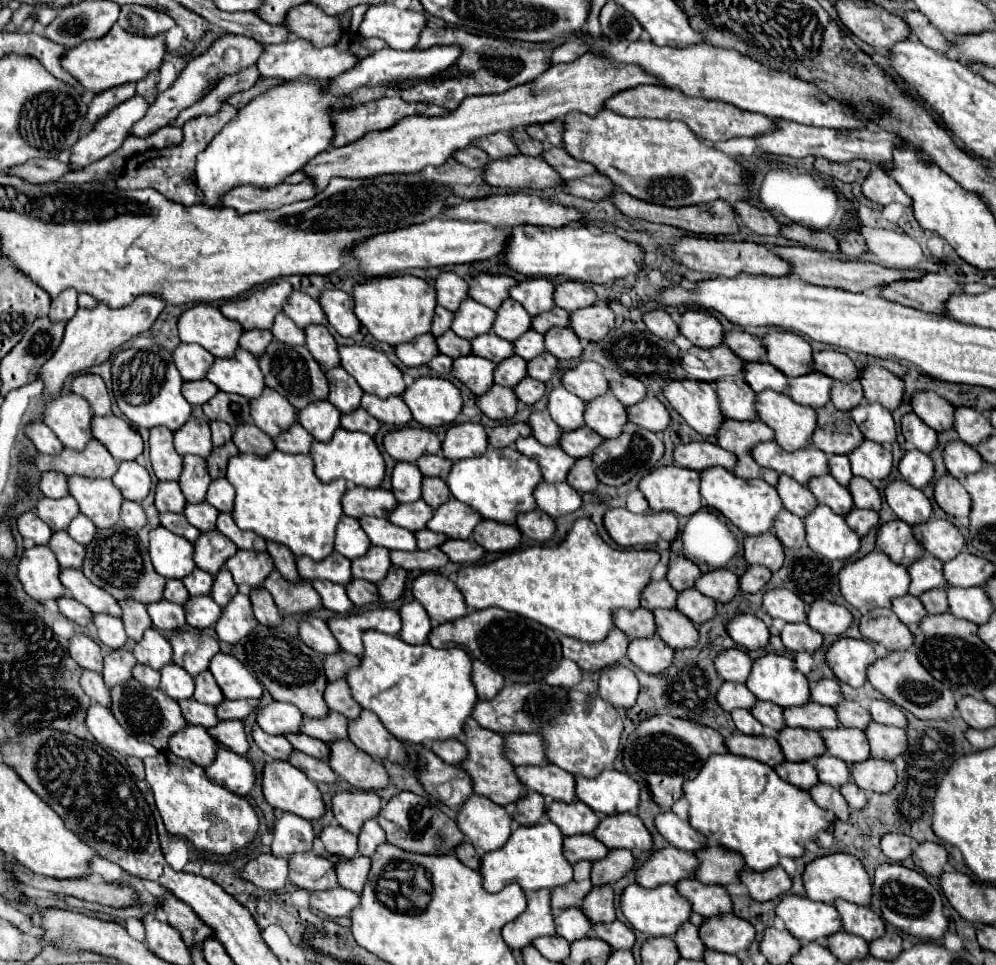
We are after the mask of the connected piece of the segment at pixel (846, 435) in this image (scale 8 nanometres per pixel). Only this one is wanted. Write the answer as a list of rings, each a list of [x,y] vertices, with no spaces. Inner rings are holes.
[[[822,407],[816,409],[816,419],[818,423],[816,431],[812,433],[812,443],[826,455],[834,453],[848,455],[864,439],[850,413],[828,411],[826,407]]]

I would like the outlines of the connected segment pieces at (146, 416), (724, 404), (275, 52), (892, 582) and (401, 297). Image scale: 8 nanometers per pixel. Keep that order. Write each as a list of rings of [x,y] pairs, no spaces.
[[[152,345],[148,349],[120,349],[112,359],[112,391],[120,411],[138,427],[158,427],[164,425],[172,431],[180,429],[192,415],[192,405],[182,397],[182,377],[172,363],[172,355]]]
[[[716,379],[716,393],[720,399],[720,409],[724,417],[738,419],[738,421],[752,421],[756,419],[754,409],[754,391],[748,383],[740,379]]]
[[[294,39],[294,41],[284,41],[278,45],[268,45],[268,49],[258,59],[258,69],[260,69],[260,75],[264,77],[282,77],[284,81],[292,81],[300,75],[308,75],[316,79],[334,79],[336,75],[342,75],[344,71],[352,69],[356,61],[358,57],[350,49],[314,47],[306,39]]]
[[[874,549],[868,555],[846,563],[846,567],[840,569],[840,593],[844,595],[844,599],[858,611],[870,611],[876,607],[890,607],[890,601],[894,597],[902,597],[908,593],[908,585],[910,585],[910,577],[906,567],[896,565],[888,559],[888,555],[884,555],[882,551]]]
[[[390,275],[384,279],[368,279],[354,285],[352,291],[354,313],[368,333],[388,345],[400,345],[412,341],[418,335],[430,331],[432,315],[436,307],[436,291],[424,279],[414,275]]]

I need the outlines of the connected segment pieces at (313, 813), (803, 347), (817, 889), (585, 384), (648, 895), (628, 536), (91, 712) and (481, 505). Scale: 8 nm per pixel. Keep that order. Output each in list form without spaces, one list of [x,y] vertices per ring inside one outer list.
[[[270,761],[264,765],[262,771],[262,793],[264,799],[280,811],[290,811],[302,819],[320,819],[324,815],[324,803],[322,803],[322,795],[316,787],[316,783],[308,781],[306,775],[302,771],[298,771],[296,767],[292,767],[288,761]]]
[[[770,329],[762,337],[766,349],[766,361],[780,369],[786,377],[800,377],[812,371],[812,347],[800,335]]]
[[[830,853],[824,857],[818,857],[814,861],[810,861],[804,867],[802,873],[802,881],[804,881],[804,889],[806,895],[812,901],[822,901],[822,903],[832,903],[834,899],[846,899],[850,903],[860,903],[860,905],[868,905],[870,903],[870,895],[872,895],[872,885],[868,879],[868,873],[864,871],[860,859],[848,855],[848,853]]]
[[[580,361],[562,373],[562,387],[578,395],[584,403],[592,401],[598,395],[608,391],[608,381],[602,373],[602,367],[594,361]]]
[[[632,883],[620,895],[620,909],[636,931],[642,931],[644,935],[650,935],[650,937],[660,937],[660,935],[672,937],[676,933],[676,929],[682,923],[686,923],[692,913],[692,907],[688,905],[686,899],[682,899],[676,893],[674,885],[660,885],[660,887],[644,889],[638,883]]]
[[[608,509],[604,527],[620,547],[650,545],[658,539],[674,541],[678,535],[678,519],[670,513],[638,515],[628,509]]]
[[[98,703],[88,707],[86,727],[96,737],[96,741],[100,745],[110,747],[110,749],[118,751],[124,757],[132,755],[132,757],[146,759],[146,757],[158,755],[158,751],[152,745],[132,739],[132,735],[128,735],[124,731],[124,727],[120,727],[120,723],[114,719],[114,715],[106,707],[100,707]]]
[[[488,447],[484,455],[480,457],[468,457],[462,461],[456,461],[450,475],[446,477],[446,485],[450,487],[450,493],[470,505],[476,513],[480,513],[486,519],[514,525],[516,513],[532,511],[536,509],[534,501],[534,487],[542,481],[540,467],[530,457],[524,457],[514,447],[504,449],[492,449]]]

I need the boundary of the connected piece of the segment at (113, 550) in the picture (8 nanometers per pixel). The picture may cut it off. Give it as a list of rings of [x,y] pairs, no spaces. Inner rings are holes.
[[[110,527],[98,529],[92,543],[86,545],[86,557],[82,563],[82,573],[98,587],[108,591],[114,599],[136,599],[144,605],[160,601],[166,579],[158,575],[152,567],[148,547],[138,539],[136,531],[128,531],[126,527]],[[104,569],[110,569],[104,573]]]

